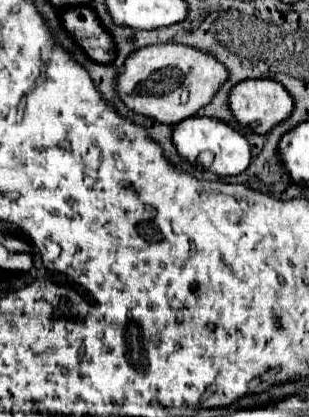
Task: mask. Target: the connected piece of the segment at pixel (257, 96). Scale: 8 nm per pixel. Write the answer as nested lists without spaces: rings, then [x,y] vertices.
[[[247,79],[237,83],[231,93],[229,93],[229,107],[233,111],[233,115],[237,117],[237,121],[245,127],[251,127],[253,133],[269,133],[275,125],[283,123],[291,113],[293,113],[293,99],[287,93],[287,89],[283,89],[283,85],[279,85],[277,81],[269,81],[269,79]]]

